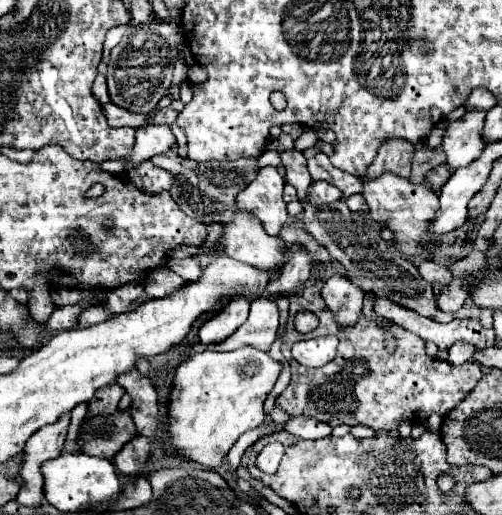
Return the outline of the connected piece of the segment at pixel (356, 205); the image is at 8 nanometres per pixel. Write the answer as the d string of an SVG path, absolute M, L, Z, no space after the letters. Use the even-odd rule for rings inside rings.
M352 195L352 197L346 201L346 205L348 205L348 209L350 209L352 213L368 213L368 207L366 207L366 201L364 201L362 195Z

